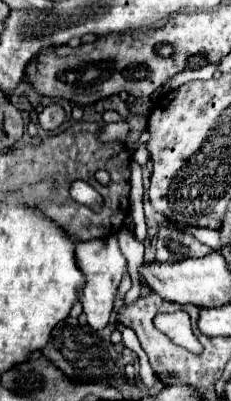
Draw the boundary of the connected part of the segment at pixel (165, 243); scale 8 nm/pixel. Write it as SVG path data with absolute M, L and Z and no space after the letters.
M160 227L156 241L156 261L180 261L188 257L204 257L212 253L210 247L202 245L192 235L186 235L174 227Z

